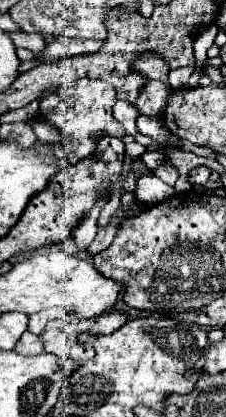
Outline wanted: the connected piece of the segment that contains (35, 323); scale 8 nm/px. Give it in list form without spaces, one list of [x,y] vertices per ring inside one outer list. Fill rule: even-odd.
[[[48,309],[48,311],[40,311],[36,315],[30,315],[30,323],[28,323],[28,331],[40,335],[44,325],[50,321],[50,319],[56,319],[56,317],[62,317],[64,311],[62,309]]]

